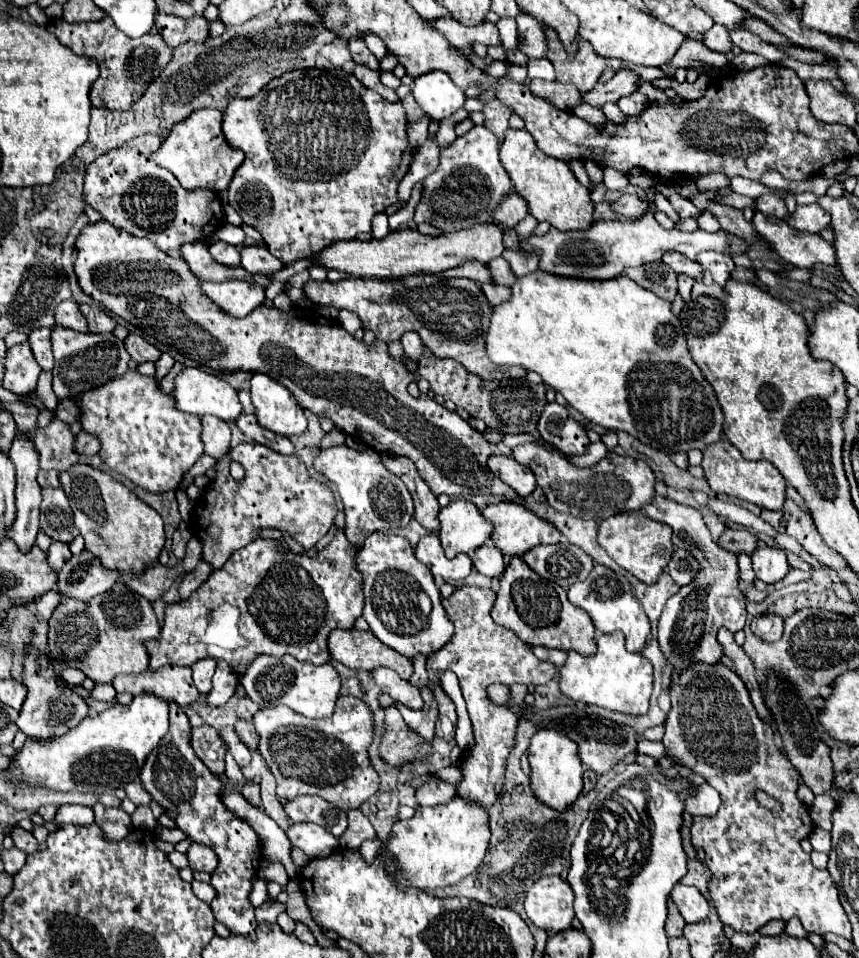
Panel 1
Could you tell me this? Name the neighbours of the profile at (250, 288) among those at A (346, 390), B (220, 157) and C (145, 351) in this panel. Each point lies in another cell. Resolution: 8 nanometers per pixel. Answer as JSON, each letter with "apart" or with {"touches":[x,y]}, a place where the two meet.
{"A":{"touches":[219,307]},"B":"apart","C":"apart"}

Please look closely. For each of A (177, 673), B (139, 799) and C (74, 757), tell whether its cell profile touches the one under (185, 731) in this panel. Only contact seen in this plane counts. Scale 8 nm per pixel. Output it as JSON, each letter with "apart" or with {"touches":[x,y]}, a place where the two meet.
{"A":{"touches":[175,701]},"B":{"touches":[145,788]},"C":{"touches":[159,740]}}

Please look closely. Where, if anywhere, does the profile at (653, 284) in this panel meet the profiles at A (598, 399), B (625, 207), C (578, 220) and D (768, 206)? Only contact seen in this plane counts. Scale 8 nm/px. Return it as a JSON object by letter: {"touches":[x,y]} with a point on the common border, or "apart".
{"A":{"touches":[646,289]},"B":"apart","C":"apart","D":"apart"}

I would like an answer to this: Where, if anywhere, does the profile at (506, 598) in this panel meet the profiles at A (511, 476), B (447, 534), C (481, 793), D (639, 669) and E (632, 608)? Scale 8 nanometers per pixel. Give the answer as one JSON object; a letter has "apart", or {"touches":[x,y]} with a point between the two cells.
{"A":"apart","B":"apart","C":{"touches":[506,627]},"D":{"touches":[586,654]},"E":{"touches":[583,609]}}

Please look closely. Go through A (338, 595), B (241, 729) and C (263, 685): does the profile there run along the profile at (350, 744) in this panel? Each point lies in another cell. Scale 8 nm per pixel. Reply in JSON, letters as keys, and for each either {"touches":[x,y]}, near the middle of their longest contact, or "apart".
{"A":"apart","B":{"touches":[256,734]},"C":{"touches":[302,713]}}

